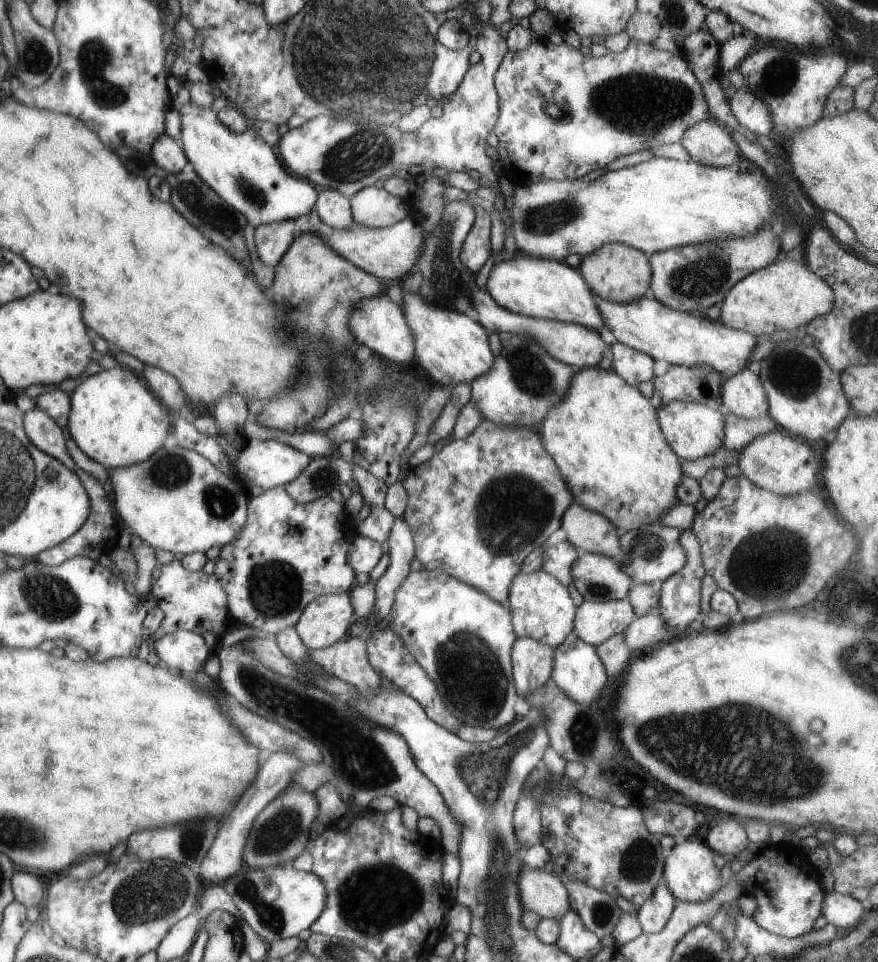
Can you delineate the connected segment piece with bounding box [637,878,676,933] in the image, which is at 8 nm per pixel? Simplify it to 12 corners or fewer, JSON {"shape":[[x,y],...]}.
{"shape":[[660,878],[638,910],[643,932],[658,933],[674,912],[675,896]]}

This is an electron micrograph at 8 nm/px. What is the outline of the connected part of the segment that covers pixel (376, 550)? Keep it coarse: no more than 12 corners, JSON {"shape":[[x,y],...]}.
{"shape":[[357,535],[348,552],[355,574],[372,572],[382,545]]}

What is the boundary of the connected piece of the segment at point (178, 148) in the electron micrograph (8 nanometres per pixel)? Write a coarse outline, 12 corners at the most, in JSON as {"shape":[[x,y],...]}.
{"shape":[[165,133],[150,154],[166,175],[188,164],[182,144]]}

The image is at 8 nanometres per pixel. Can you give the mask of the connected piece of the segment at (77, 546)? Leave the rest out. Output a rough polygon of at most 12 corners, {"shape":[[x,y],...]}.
{"shape":[[80,468],[91,500],[86,522],[36,560],[58,566],[110,554],[122,531],[102,483]]}

